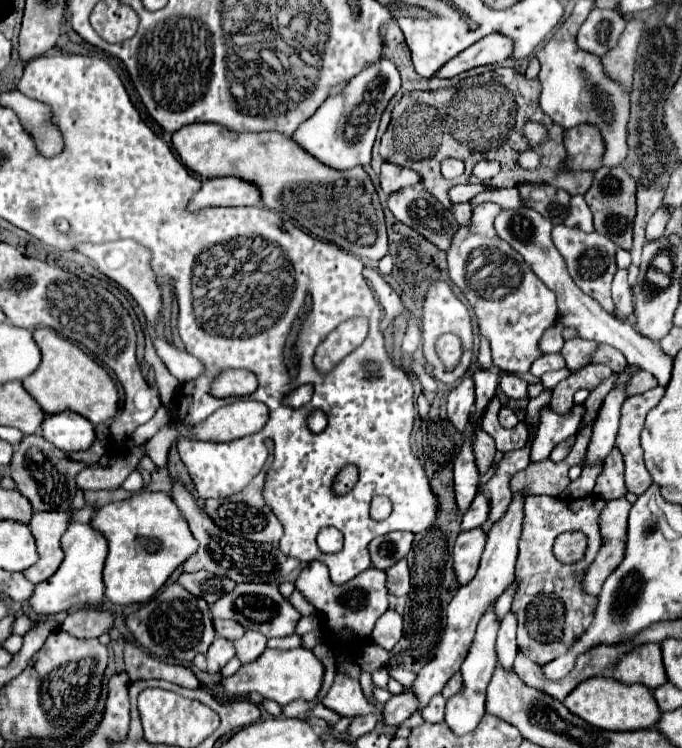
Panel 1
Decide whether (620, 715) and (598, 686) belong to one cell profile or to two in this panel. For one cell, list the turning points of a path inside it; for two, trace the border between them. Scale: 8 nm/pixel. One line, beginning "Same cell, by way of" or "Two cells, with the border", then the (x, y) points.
Same cell, by way of (610, 697)

